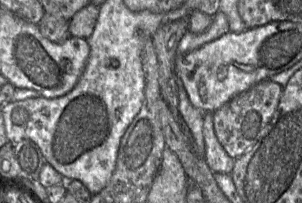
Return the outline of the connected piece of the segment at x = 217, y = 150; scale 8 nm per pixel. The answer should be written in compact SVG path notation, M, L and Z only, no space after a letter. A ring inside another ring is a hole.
M205 113L203 121L203 135L205 141L204 160L214 173L230 174L235 159L230 157L220 144L213 123L213 113Z

